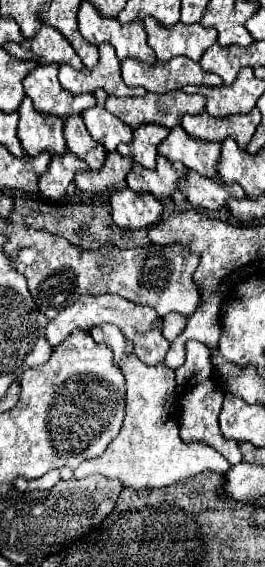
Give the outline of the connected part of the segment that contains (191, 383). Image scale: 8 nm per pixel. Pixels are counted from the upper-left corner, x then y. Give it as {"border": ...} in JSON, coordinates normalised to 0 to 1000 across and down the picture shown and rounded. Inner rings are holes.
{"border":[[[740,600],[702,607],[702,638],[664,649],[664,691],[694,695],[725,688],[740,677],[792,670],[800,642],[792,642],[792,617]]]}

